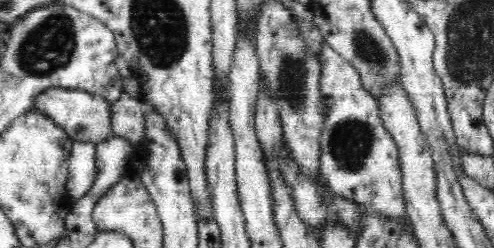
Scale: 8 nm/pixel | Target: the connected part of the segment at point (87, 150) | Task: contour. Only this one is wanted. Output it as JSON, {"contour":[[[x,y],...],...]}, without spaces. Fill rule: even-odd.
{"contour":[[[73,141],[68,164],[68,199],[78,201],[92,188],[97,177],[96,174],[98,174],[98,169],[96,169],[96,143]]]}

